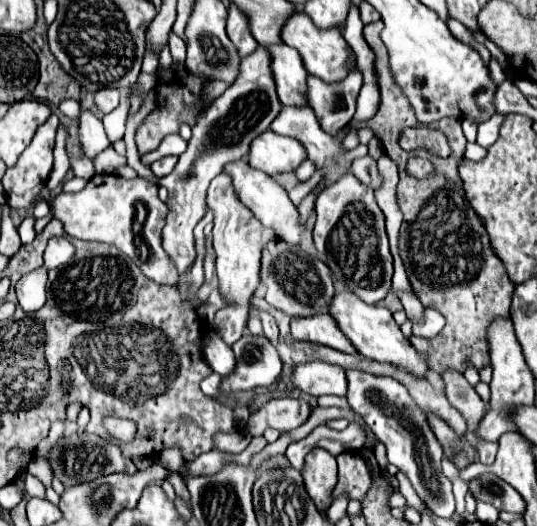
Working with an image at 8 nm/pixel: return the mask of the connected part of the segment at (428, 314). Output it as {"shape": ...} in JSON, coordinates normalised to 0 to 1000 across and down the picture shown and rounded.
{"shape":[[[791,587],[791,614],[788,618],[769,618],[769,637],[806,644],[825,625],[825,618],[829,618],[829,606],[814,591]]]}

